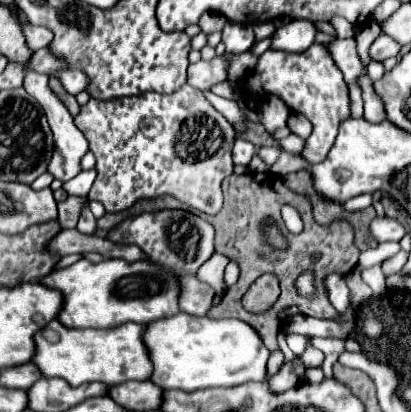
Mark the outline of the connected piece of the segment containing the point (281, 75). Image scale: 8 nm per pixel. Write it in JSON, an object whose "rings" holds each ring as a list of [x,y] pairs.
{"rings":[[[313,43],[303,53],[285,53],[277,49],[265,51],[259,57],[253,73],[247,77],[247,91],[253,99],[259,99],[259,95],[267,93],[277,95],[293,111],[303,113],[313,123],[313,131],[301,152],[301,156],[311,165],[325,160],[335,143],[339,123],[351,115],[351,99],[347,83],[343,81],[343,73],[335,65],[329,49],[319,43]]]}

